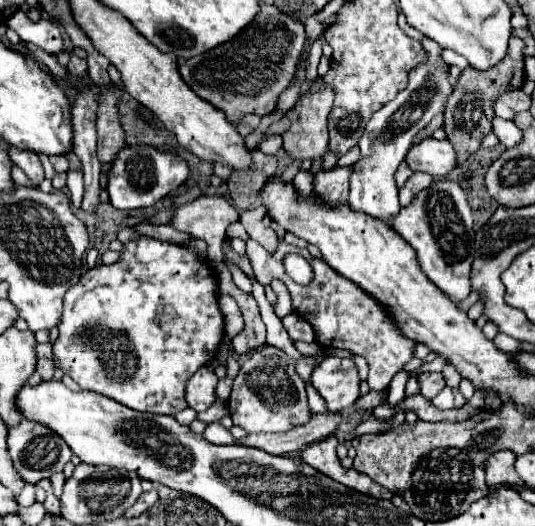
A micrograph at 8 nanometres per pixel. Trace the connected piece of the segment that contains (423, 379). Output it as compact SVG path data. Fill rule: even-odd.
M419 373L417 381L419 381L419 387L421 387L423 397L429 399L429 401L445 387L443 373Z

